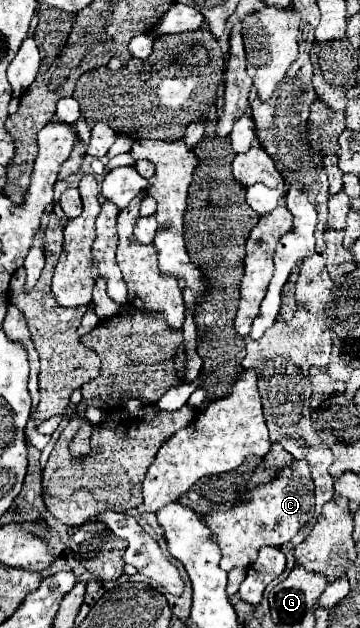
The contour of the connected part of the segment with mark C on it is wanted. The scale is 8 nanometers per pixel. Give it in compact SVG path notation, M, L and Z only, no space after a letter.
M293 460L279 472L277 478L249 490L239 506L233 506L229 512L215 512L203 518L221 548L221 568L229 572L235 566L251 566L257 560L261 546L279 548L287 544L299 528L313 518L313 512L315 498L309 464L307 460Z

